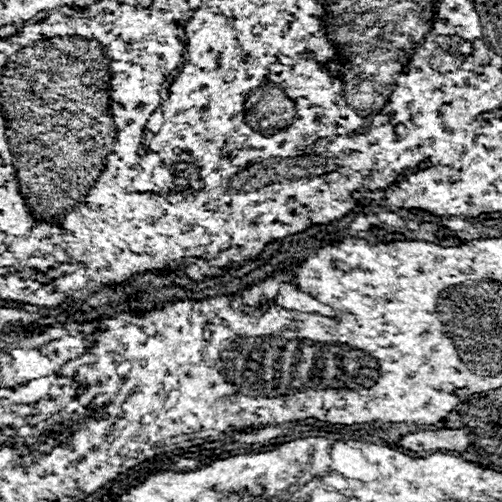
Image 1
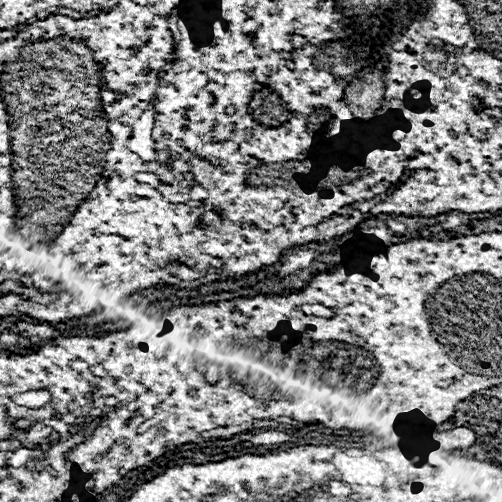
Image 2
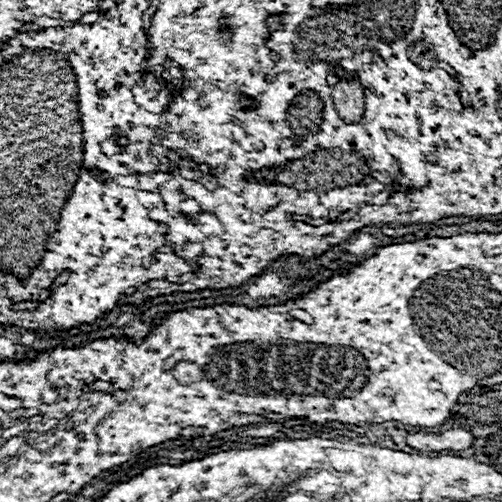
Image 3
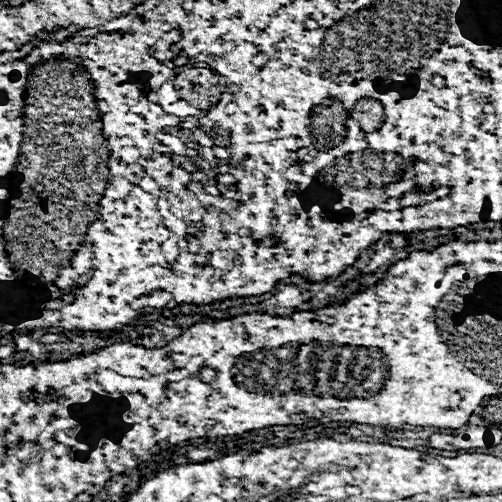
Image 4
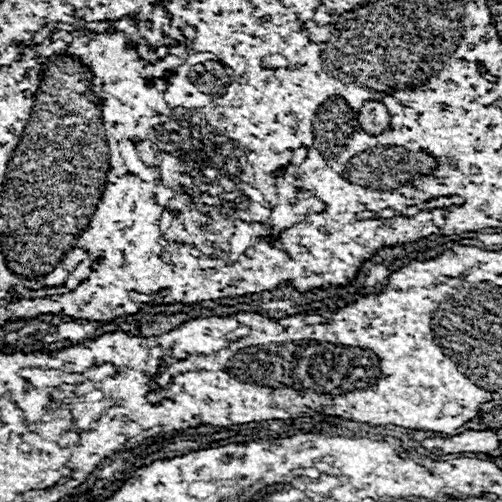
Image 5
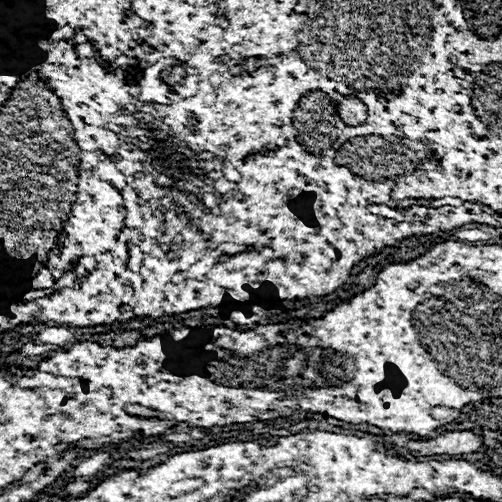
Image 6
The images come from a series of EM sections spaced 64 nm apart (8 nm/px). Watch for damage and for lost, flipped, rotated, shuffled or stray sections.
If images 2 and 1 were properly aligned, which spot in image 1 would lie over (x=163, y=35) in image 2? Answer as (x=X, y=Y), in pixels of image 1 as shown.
(x=173, y=43)

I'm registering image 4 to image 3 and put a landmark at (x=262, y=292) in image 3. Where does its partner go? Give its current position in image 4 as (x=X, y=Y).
(x=285, y=292)

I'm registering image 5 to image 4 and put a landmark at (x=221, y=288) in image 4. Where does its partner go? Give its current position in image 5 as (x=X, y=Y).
(x=217, y=280)

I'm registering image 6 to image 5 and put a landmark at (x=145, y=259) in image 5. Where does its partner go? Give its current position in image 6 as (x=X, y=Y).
(x=118, y=261)

